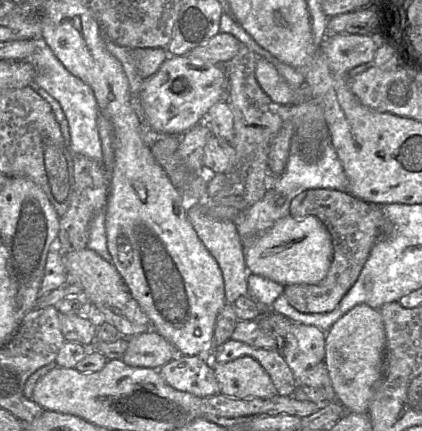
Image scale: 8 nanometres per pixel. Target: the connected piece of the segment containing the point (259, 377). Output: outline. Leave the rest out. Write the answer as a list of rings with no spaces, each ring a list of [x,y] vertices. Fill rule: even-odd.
[[[250,356],[225,363],[213,362],[219,393],[234,398],[270,398],[278,395],[265,369]]]

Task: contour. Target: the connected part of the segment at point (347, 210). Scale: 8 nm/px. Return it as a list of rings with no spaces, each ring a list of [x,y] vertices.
[[[309,189],[298,194],[290,204],[289,215],[295,219],[315,216],[329,231],[332,238],[333,258],[326,277],[317,284],[284,286],[289,304],[301,313],[333,311],[357,281],[375,243],[386,236],[390,223],[382,206],[355,198],[348,192],[332,189]]]

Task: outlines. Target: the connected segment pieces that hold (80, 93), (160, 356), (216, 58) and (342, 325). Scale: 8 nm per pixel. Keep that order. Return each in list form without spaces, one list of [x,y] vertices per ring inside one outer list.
[[[42,38],[36,40],[36,46],[37,49],[25,61],[31,63],[36,70],[34,84],[54,97],[63,109],[69,124],[71,153],[83,155],[101,163],[109,175],[110,172],[103,162],[102,145],[97,126],[99,110],[92,89],[64,67]]]
[[[154,330],[128,338],[128,347],[121,358],[127,365],[159,369],[178,355],[174,346]]]
[[[218,32],[205,44],[191,50],[187,55],[215,65],[227,65],[238,53],[240,41],[233,35]]]
[[[366,304],[353,307],[326,332],[325,359],[338,402],[347,412],[367,413],[383,375],[386,335],[382,316]]]

